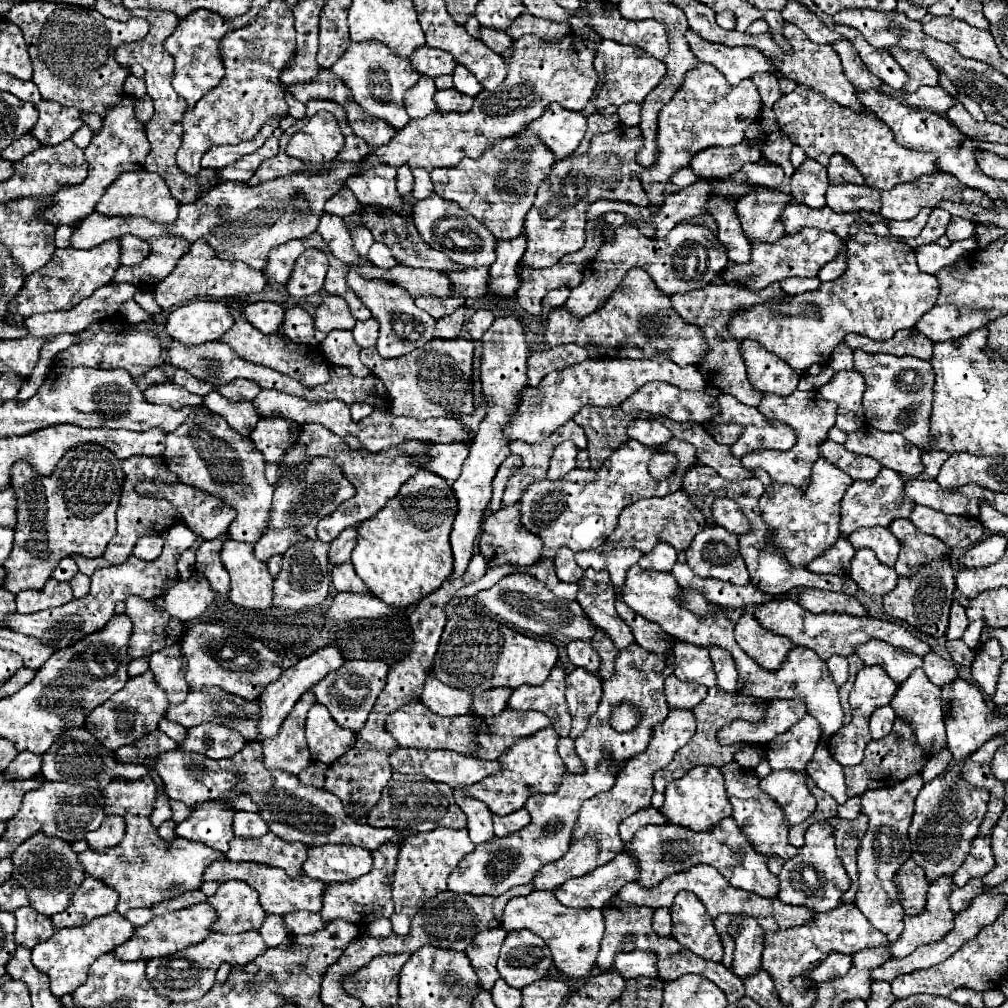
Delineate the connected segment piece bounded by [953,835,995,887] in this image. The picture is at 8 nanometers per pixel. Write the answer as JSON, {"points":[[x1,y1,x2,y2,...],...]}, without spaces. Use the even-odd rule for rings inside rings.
{"points":[[979,835,973,839,971,851,963,867,959,867,959,871,953,875,953,881,957,887,963,887,969,879,987,875,993,867,995,867,995,857,991,851,991,835]]}

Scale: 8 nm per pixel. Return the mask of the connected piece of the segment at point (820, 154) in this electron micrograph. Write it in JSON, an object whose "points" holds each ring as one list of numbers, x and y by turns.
{"points":[[797,85,791,93,783,95,773,107,779,127,793,145,799,145,809,159,827,165,833,153,847,157,859,173,865,177,865,185,877,191,893,189,899,183,911,183,921,175,933,175,939,171,937,157,931,153,907,151,895,143,889,127,875,115,863,115,849,107,843,107,811,87]]}

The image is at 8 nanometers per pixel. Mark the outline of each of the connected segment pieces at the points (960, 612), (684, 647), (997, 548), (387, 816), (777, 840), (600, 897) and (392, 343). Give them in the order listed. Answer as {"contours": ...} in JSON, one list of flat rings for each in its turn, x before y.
{"contours":[[[957,601,951,605,951,615,949,615,949,629,947,629,947,639,961,639,967,629,967,615,965,607,959,605]],[[677,641,673,645,675,653,675,675,681,681,695,681,705,687,717,685,713,663,709,659,709,651,691,643]],[[989,535,981,543,967,549,967,553,963,555,963,563,965,563,965,567,991,565,997,559,1001,559,1001,555,1005,551,1005,545,1007,545,1007,539,1003,535]],[[393,773,389,783,383,787,379,803,369,811,367,823,371,827,389,827,395,831,407,829,409,833,419,831,431,831,435,827,451,827,451,829,463,829,467,825,465,815,461,807,455,803,451,793,445,793,449,797,443,797,443,785,433,783,427,779,415,779,415,775,403,775]],[[725,763,721,767,721,773,725,777,725,789,727,789,727,797,729,803,733,807,733,821,737,823,737,827,743,831,743,835,747,835,747,841,753,845,753,849,765,857,781,857,781,859,791,859,795,857,797,849,789,845,787,835,789,835,789,827,785,825,785,813,781,811,781,807,767,795,761,791,759,787,759,777,755,777,753,769,745,769,739,767,739,763]],[[619,853,607,865,601,865,583,877,569,879,553,893,565,907,601,909,611,895,615,895,625,883,635,881,637,875,639,871,635,859,627,853]],[[349,267,347,283,361,297,365,307,373,313,373,319,379,321,377,351,383,359,395,359,395,357,407,355,415,349,425,347,433,339,435,319,429,313,425,313,423,309,417,309,411,295,407,295,407,291,403,291,401,287,391,287,391,283,367,283,367,281,359,279,359,275,355,275,355,271,351,271,351,267]]]}

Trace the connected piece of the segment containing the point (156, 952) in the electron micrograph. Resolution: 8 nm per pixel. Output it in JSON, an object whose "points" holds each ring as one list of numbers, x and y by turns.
{"points":[[197,903,173,913,167,913,163,917,155,917,153,923,147,923,143,927,135,929,135,939,129,939,127,943,119,945,113,953,119,959,125,961,147,961,153,957,173,955,177,951,183,951,185,947,197,945,203,939,207,939,213,933,213,923,217,921,217,911,209,903]]}

